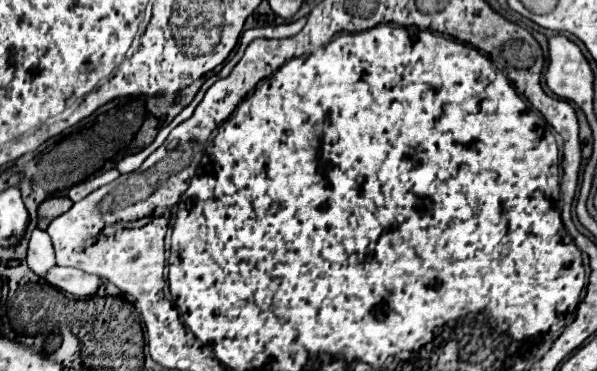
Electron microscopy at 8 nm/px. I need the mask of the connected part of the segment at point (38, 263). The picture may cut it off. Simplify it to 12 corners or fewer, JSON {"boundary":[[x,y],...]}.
{"boundary":[[42,229],[32,231],[28,265],[46,275],[56,265],[52,241]]}

